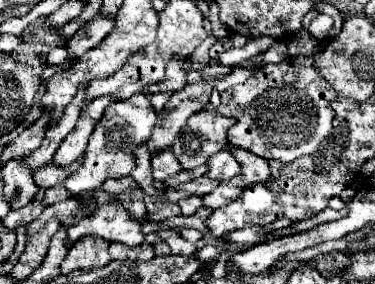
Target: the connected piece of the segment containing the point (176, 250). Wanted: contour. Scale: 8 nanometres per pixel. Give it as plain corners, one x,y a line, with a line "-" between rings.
163,229
163,231
157,231
157,235
159,235
163,241
167,241
167,245
169,245
171,251
173,251
173,255
197,255
197,247
195,247
193,243
185,241
183,237
179,237
175,231

